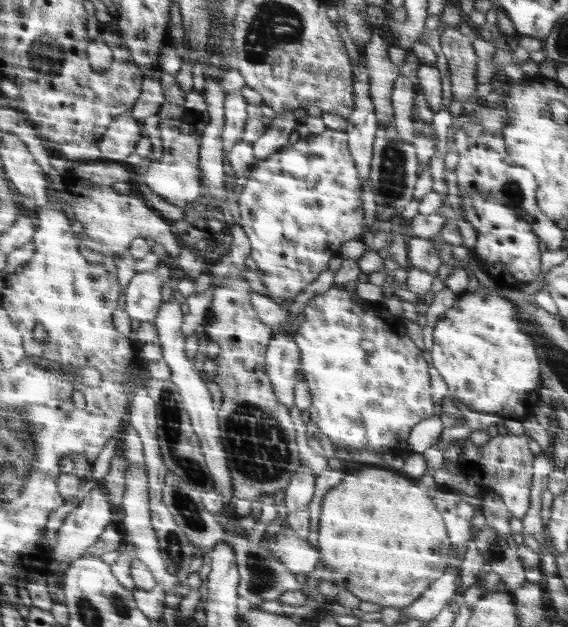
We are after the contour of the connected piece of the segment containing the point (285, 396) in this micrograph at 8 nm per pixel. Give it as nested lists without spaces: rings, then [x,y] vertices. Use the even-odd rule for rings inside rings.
[[[288,329],[275,331],[268,343],[265,373],[272,381],[273,392],[287,409],[294,405],[295,385],[301,370],[300,351]]]

